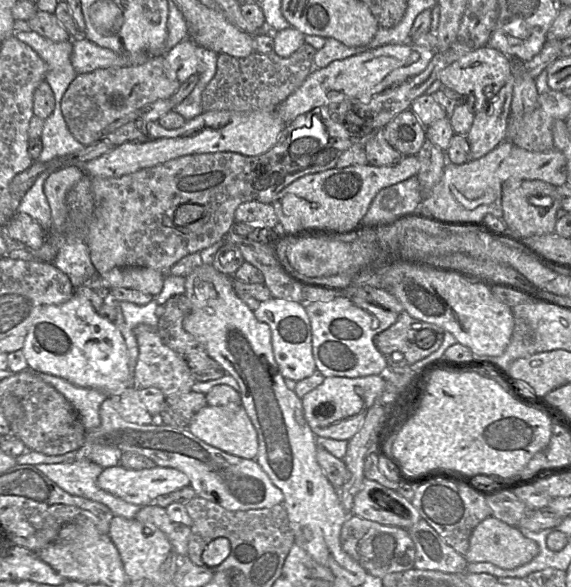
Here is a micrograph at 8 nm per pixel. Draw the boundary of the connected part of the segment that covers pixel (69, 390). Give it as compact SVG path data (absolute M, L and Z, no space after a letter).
M37 372L37 376L60 392L78 411L86 431L99 427L99 410L107 395L99 390L75 386L68 381Z

